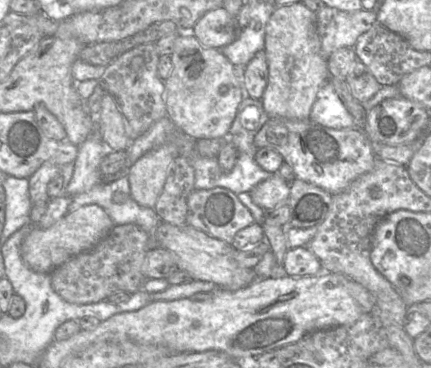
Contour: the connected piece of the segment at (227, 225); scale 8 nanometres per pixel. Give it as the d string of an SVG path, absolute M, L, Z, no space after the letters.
M194 189L187 199L186 223L231 244L236 233L255 222L251 212L229 189Z

